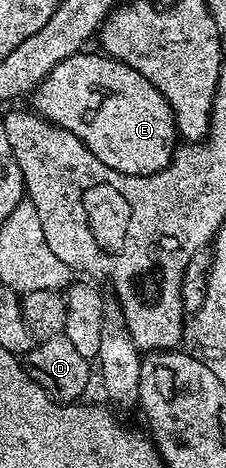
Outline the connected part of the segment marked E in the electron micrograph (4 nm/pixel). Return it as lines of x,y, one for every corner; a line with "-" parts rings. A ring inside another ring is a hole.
101,53
85,54
63,60
42,79
35,95
41,118
75,133
103,165
124,175
154,175
168,167
175,158
179,130
165,95
126,63

